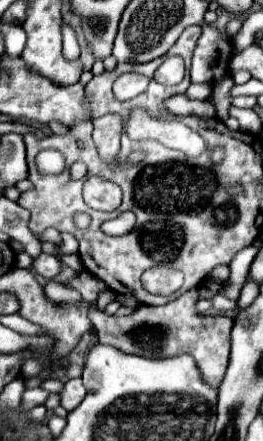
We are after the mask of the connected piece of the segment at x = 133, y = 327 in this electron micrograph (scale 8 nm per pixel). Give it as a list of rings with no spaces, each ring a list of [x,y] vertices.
[[[83,271],[75,277],[71,277],[65,285],[79,291],[83,299],[93,303],[91,321],[97,331],[99,343],[113,345],[113,347],[121,349],[123,353],[141,355],[141,357],[149,357],[149,359],[157,359],[157,357],[167,359],[171,355],[191,355],[195,359],[203,379],[211,387],[221,385],[221,379],[225,377],[225,367],[229,363],[229,335],[233,329],[233,319],[227,315],[201,315],[197,311],[199,287],[185,291],[179,299],[175,299],[163,307],[141,305],[131,315],[125,315],[125,317],[113,315],[111,317],[107,313],[97,311],[97,307],[95,307],[95,299],[97,299],[99,291],[103,291],[103,287],[105,287],[105,283],[99,281],[95,275]]]

